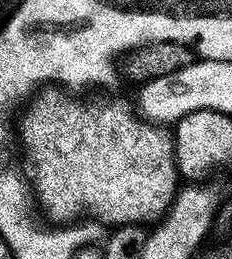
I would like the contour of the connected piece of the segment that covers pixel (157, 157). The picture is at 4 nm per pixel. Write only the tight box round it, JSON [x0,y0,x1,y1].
[18,85,178,225]

